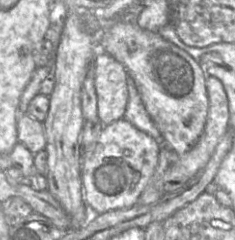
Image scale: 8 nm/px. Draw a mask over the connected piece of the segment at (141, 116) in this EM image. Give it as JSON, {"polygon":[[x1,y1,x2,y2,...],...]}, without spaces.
{"polygon":[[128,75,128,104,123,119,153,137,162,147,165,140,148,114,134,80]]}

